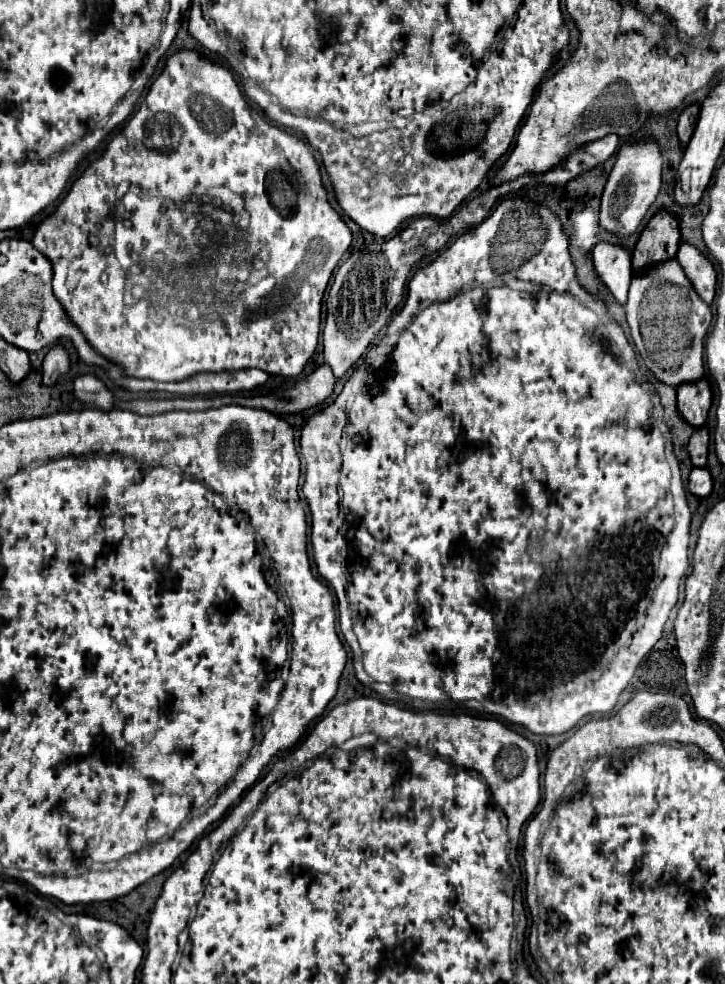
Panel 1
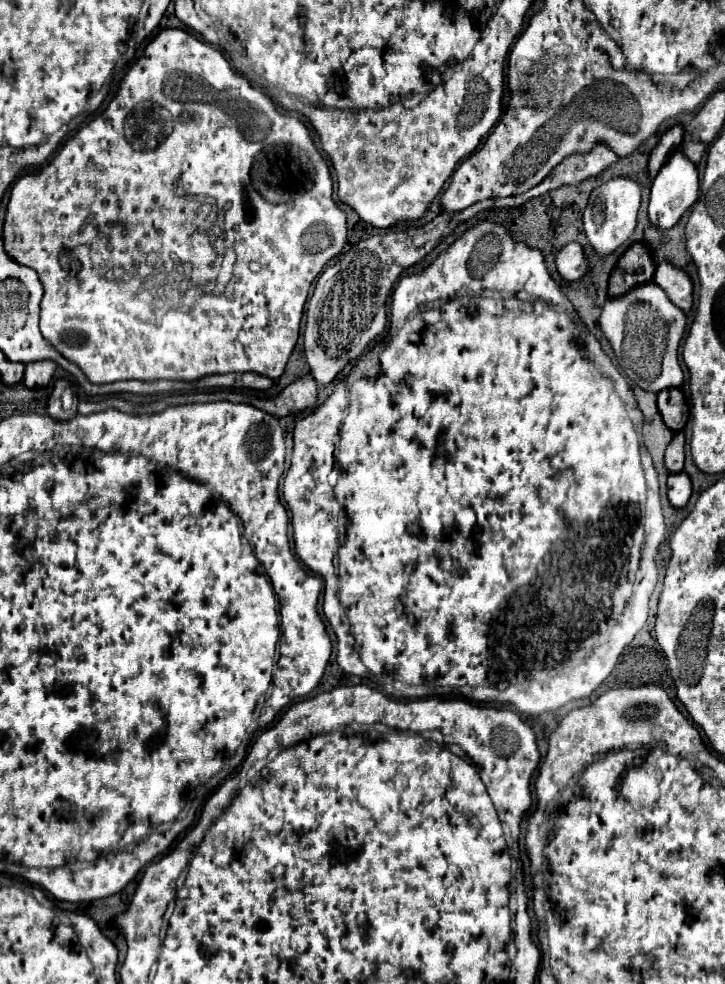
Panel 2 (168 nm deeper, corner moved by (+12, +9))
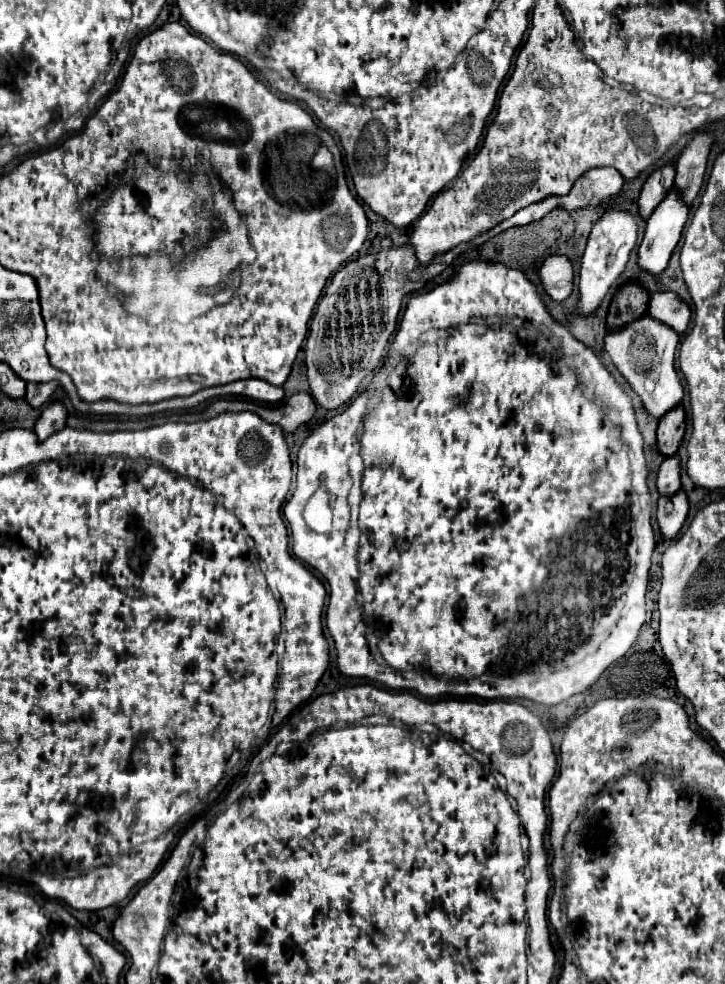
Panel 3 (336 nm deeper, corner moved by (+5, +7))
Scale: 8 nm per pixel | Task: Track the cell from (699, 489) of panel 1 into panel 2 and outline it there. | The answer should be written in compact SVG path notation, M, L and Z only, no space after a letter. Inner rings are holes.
M678 472L678 474L668 476L668 498L674 508L686 506L690 494L692 494L692 482L686 472Z

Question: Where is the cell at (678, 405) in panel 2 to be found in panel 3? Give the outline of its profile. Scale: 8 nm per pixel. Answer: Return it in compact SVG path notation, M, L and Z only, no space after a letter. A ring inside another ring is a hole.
M673 408L667 416L659 420L657 426L657 450L663 456L673 456L685 434L685 412L683 408Z

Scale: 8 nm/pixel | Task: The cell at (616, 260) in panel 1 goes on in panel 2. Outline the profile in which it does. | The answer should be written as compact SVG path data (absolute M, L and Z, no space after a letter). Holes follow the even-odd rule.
M570 242L568 246L564 246L556 256L556 268L562 274L562 278L568 282L584 278L590 266L588 266L588 258L584 254L582 244Z

